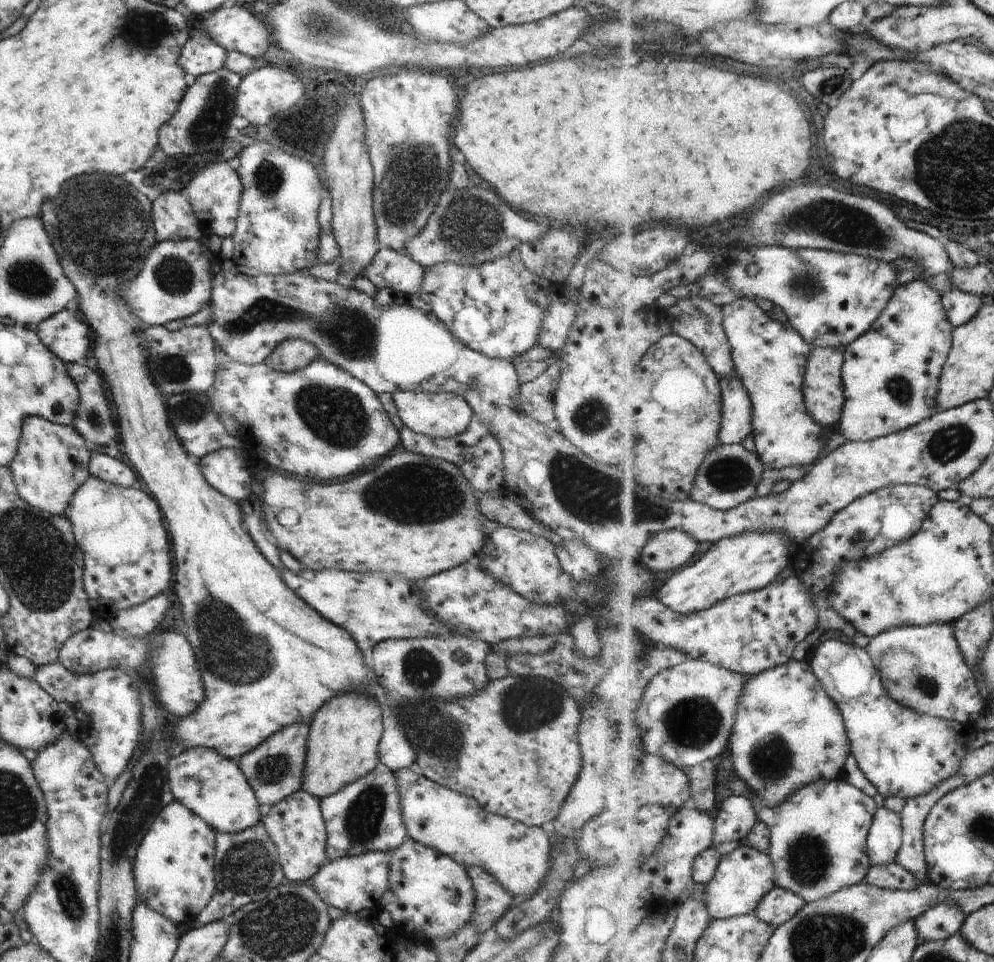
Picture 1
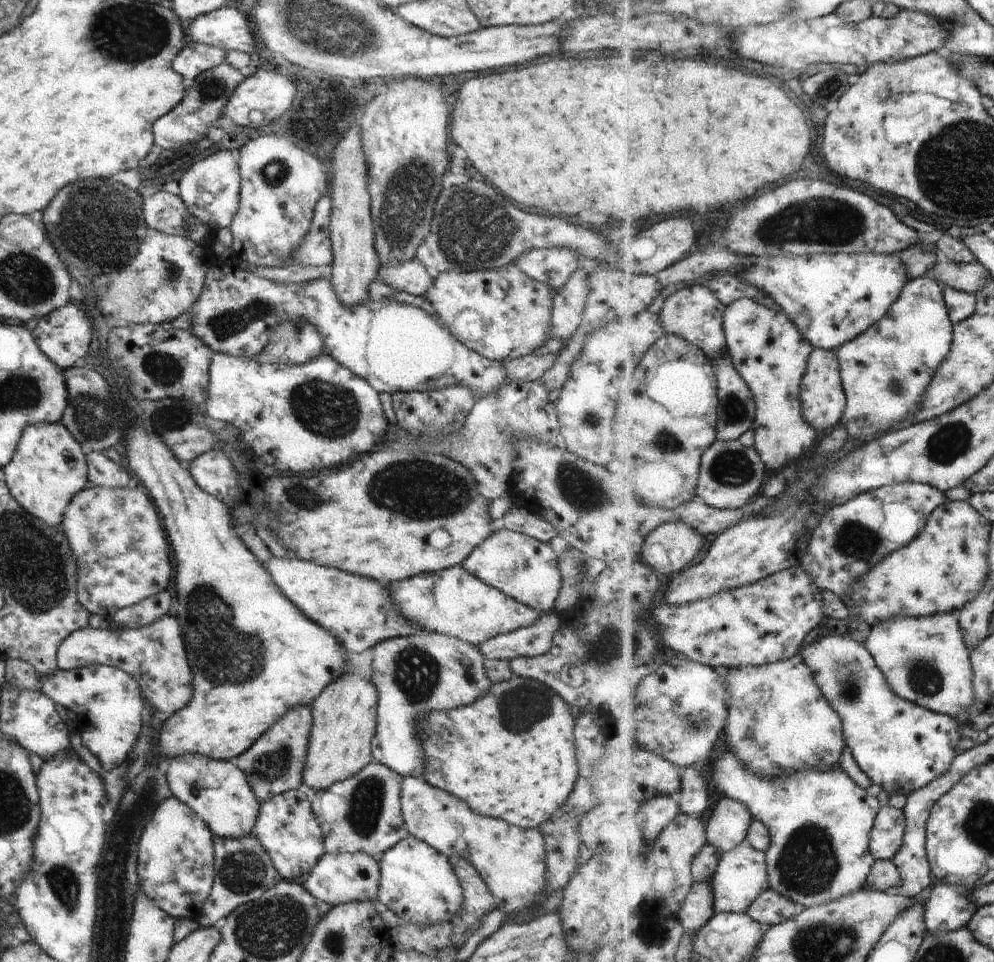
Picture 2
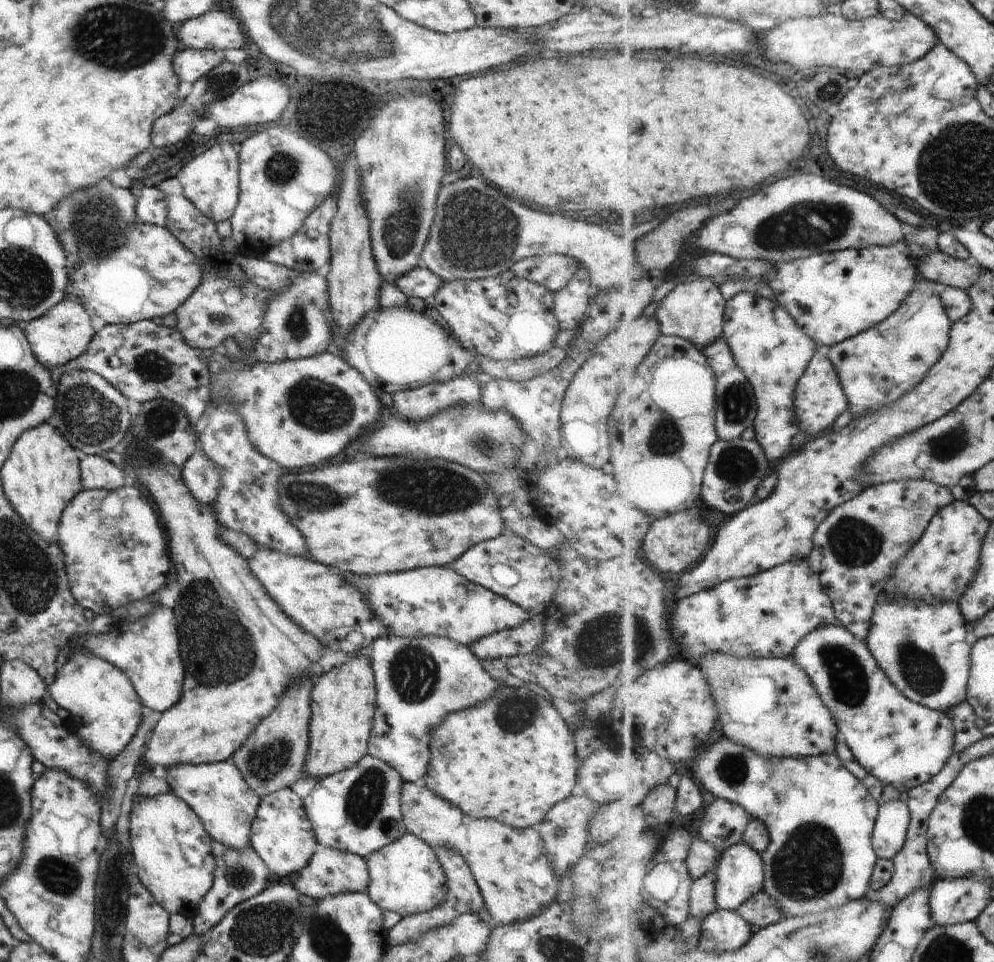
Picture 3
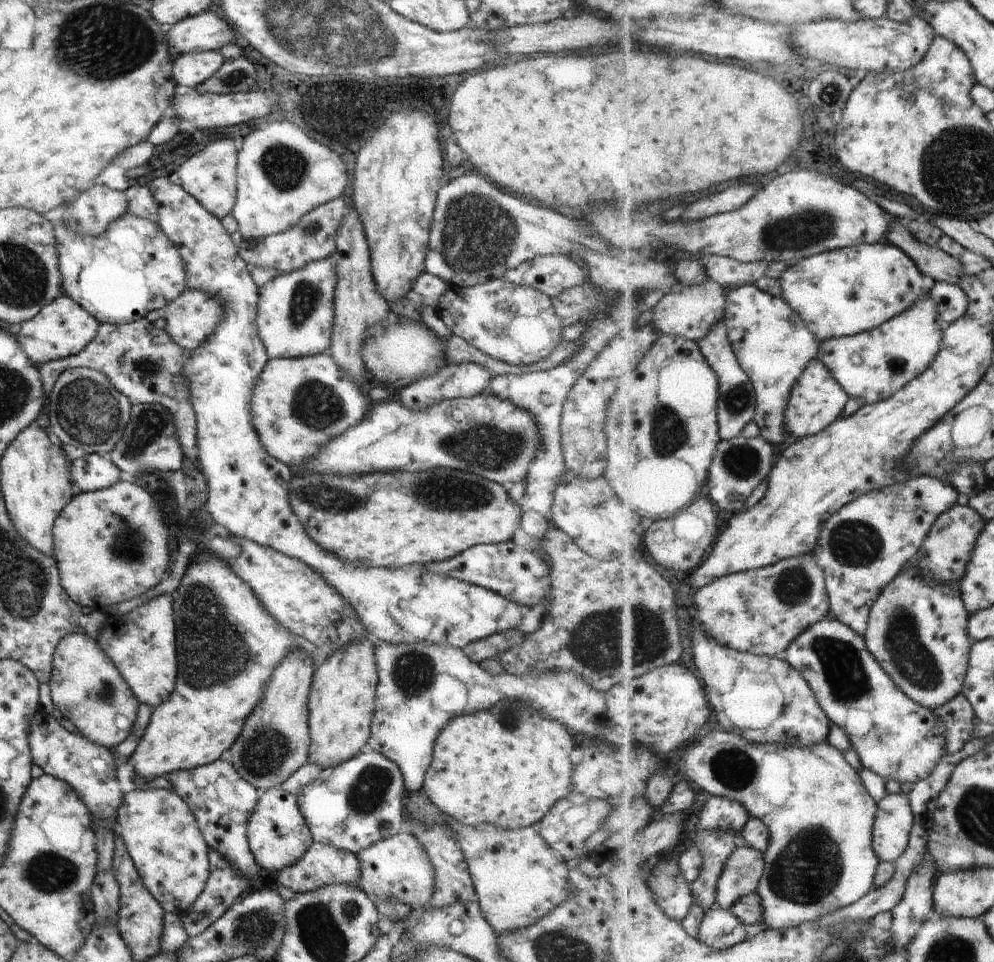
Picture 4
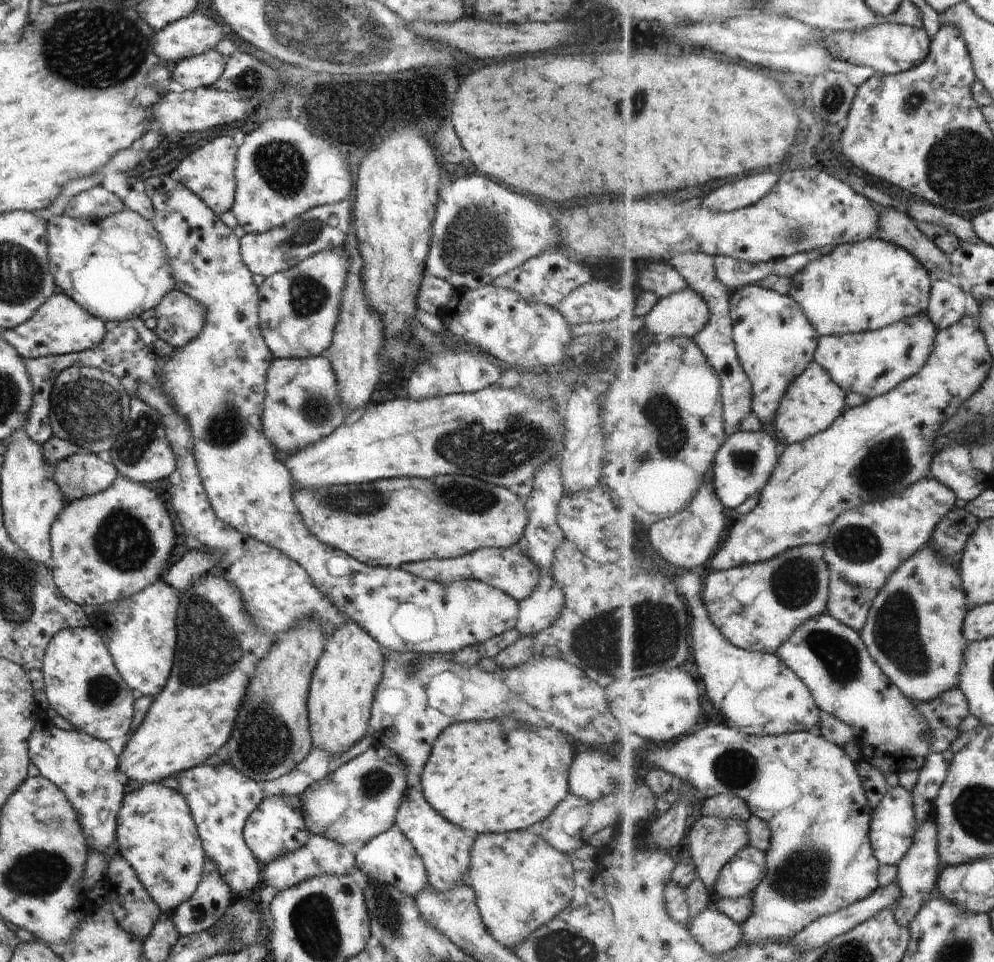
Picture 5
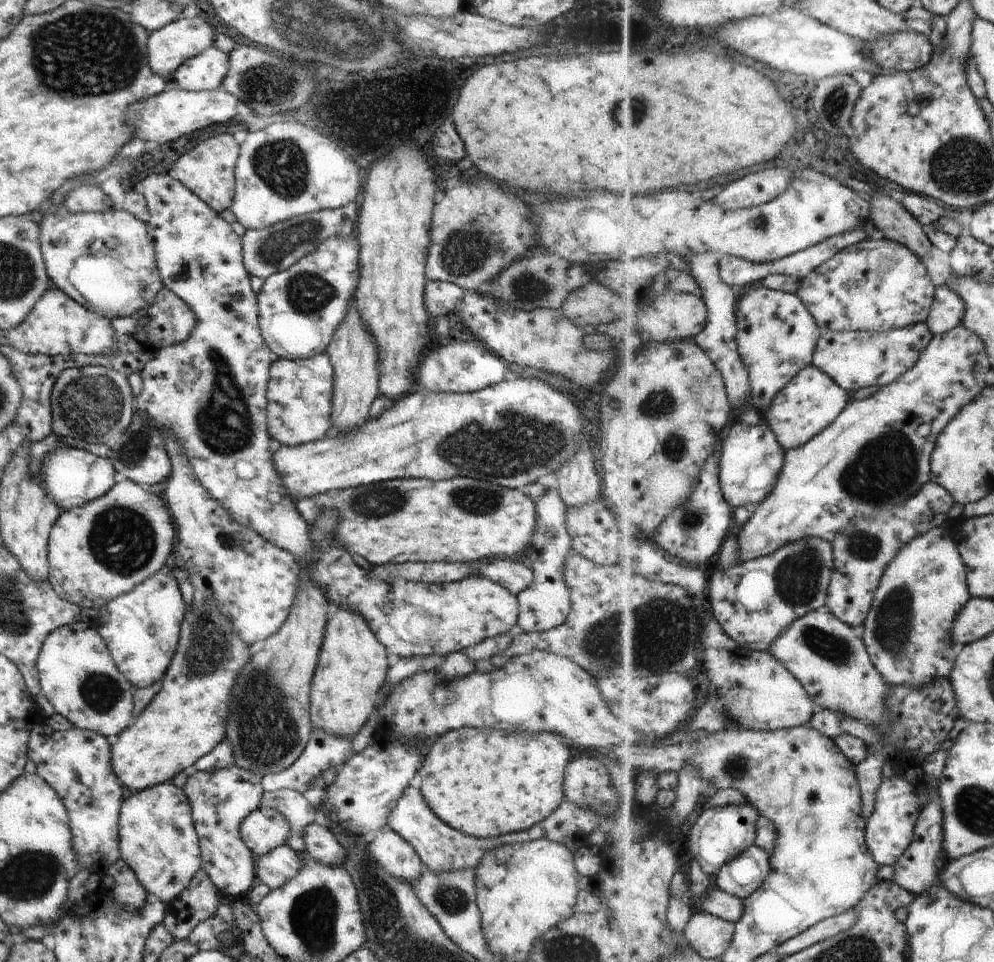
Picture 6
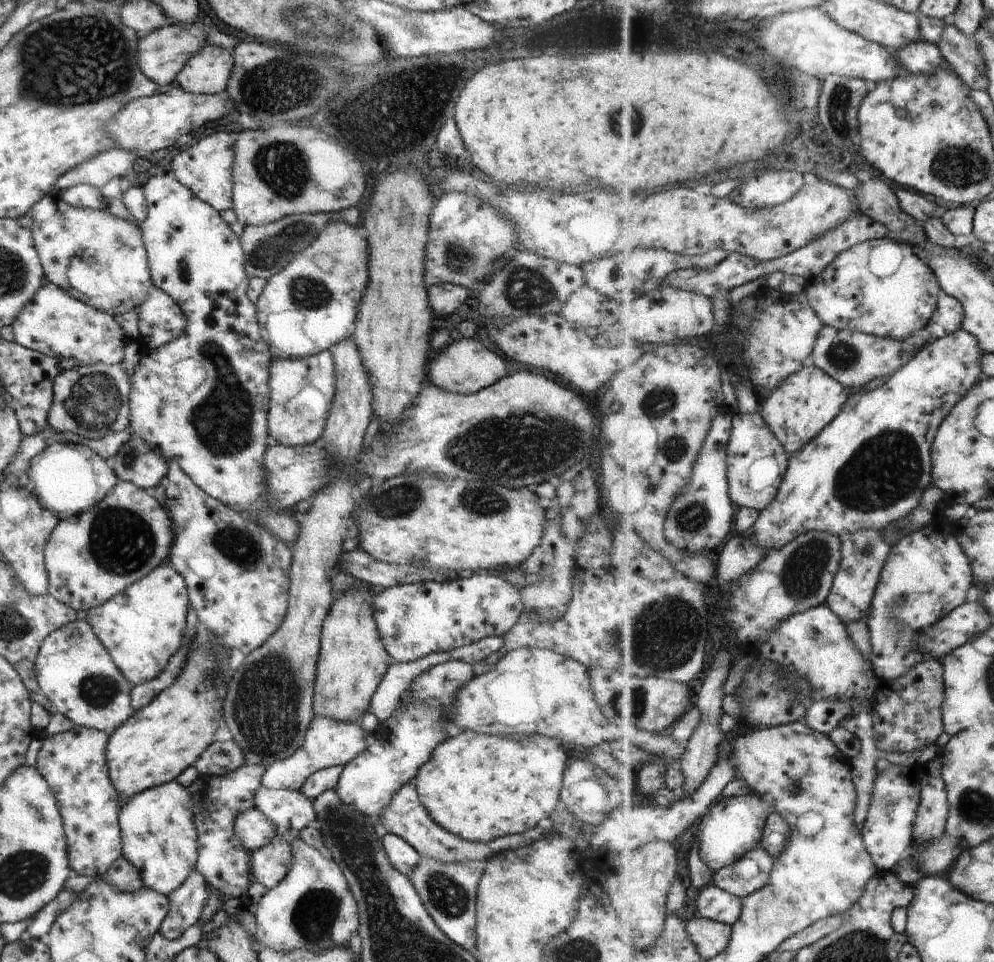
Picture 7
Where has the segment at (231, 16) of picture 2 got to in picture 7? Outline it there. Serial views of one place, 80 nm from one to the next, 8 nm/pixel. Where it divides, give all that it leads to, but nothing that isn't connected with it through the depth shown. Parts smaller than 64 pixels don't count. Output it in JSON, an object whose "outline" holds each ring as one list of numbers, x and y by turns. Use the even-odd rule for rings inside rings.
{"outline":[[172,24,149,34,139,37,136,48,138,48,138,68,140,72,156,82,158,86,175,85,176,76,204,46,207,46,204,30,196,24]]}

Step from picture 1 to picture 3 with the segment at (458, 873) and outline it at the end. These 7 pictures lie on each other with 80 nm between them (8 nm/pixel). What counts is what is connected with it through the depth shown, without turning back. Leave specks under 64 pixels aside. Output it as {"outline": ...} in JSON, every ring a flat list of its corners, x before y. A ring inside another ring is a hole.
{"outline":[[407,832,401,839,382,847,365,859,371,876,367,894,382,910,394,911,403,917,432,910,446,900,447,882,444,869,434,849,417,836]]}

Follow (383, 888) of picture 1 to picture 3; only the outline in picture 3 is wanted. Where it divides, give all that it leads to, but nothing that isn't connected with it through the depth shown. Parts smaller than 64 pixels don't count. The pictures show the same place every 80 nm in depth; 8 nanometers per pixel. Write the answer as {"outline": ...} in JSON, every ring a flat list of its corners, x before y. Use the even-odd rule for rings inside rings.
{"outline":[[318,847,310,862,297,873,298,880,294,886,306,896,311,896,316,900,324,897,343,895,344,893,366,893,369,889,371,876,365,857,331,849,330,847]]}

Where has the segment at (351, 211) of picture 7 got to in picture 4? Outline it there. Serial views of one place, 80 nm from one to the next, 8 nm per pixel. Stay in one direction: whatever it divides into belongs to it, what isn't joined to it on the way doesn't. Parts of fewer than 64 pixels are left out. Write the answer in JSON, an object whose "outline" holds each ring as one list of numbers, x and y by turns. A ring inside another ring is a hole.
{"outline":[[332,199,318,205,305,214,292,227,283,233,270,235,261,239,242,241,238,254,248,265,278,269,280,272,299,271,307,264,328,259,336,250,335,234,346,214,348,207,343,199]]}

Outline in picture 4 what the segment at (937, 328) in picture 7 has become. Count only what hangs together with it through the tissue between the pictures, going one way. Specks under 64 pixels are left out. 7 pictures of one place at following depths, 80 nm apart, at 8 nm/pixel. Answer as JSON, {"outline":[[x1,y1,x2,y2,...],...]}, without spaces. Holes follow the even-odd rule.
{"outline":[[931,282,931,294,939,304,942,318,947,326,955,323,967,314,972,299,962,286,943,282]]}

